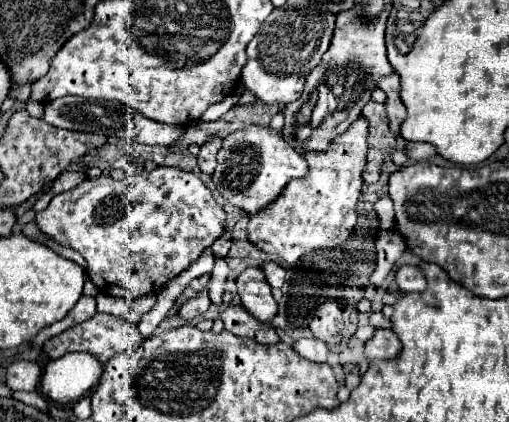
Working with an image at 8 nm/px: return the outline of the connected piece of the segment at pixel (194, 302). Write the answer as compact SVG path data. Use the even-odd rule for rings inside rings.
M203 290L201 294L197 294L197 298L191 298L185 304L181 304L181 308L177 310L177 316L181 316L183 320L189 322L189 320L201 316L209 306L211 306L211 300L207 296L207 290Z

